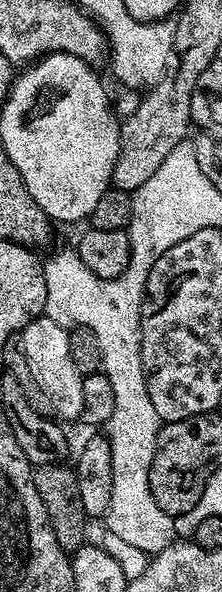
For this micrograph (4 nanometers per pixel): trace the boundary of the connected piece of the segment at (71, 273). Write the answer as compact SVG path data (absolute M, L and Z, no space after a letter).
M136 190L133 191L132 197L134 203L128 227L128 268L124 268L124 272L120 272L120 276L115 278L95 278L73 249L56 251L50 259L45 259L42 267L46 281L44 314L45 317L56 320L56 324L67 328L88 328L92 336L96 336L96 344L100 344L101 373L106 374L109 383L112 384L112 393L115 397L112 416L104 425L104 435L111 446L112 462L111 506L104 517L105 529L120 536L126 543L140 548L146 555L153 556L174 545L176 522L168 512L164 512L164 508L160 508L160 504L156 504L152 488L148 484L148 472L152 468L152 456L156 452L160 419L156 416L156 408L152 408L152 396L148 396L146 373L142 367L142 304L146 301L148 276L156 260L160 260L160 256L164 256L168 248L176 248L180 240L188 240L188 236L196 236L196 232L202 229L198 226L198 212L178 212L178 194L142 194Z

